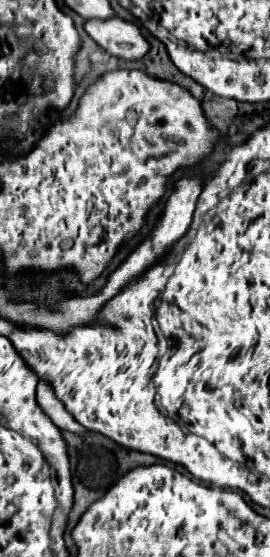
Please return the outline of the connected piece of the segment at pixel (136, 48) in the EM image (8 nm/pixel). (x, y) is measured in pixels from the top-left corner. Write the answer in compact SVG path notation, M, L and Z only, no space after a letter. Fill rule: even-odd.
M111 17L105 21L91 19L85 23L85 31L107 53L111 53L119 59L125 59L125 61L143 59L143 55L147 55L151 49L149 41L143 37L141 29L135 23L125 21L121 17ZM130 45L131 49L123 47Z

